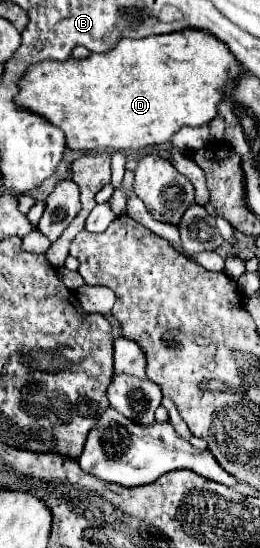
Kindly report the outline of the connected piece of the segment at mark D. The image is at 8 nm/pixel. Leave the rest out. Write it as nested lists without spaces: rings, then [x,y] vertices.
[[[184,29],[180,33],[168,33],[164,37],[146,37],[146,39],[136,39],[136,41],[124,39],[112,51],[108,51],[108,53],[90,53],[90,57],[80,59],[80,61],[70,57],[70,61],[64,61],[64,63],[46,61],[46,63],[40,63],[40,65],[32,65],[32,69],[28,69],[28,73],[24,75],[24,81],[20,81],[20,93],[16,97],[16,103],[24,109],[32,109],[36,113],[42,113],[50,123],[60,127],[66,133],[66,145],[70,149],[80,149],[80,151],[100,151],[100,149],[128,151],[130,149],[130,151],[138,151],[138,149],[144,149],[148,145],[168,143],[182,127],[202,127],[202,125],[208,125],[212,119],[216,119],[220,115],[218,105],[224,99],[226,89],[236,83],[242,69],[244,67],[236,61],[232,51],[228,51],[228,47],[222,41],[218,41],[218,37],[214,37],[208,31]]]

